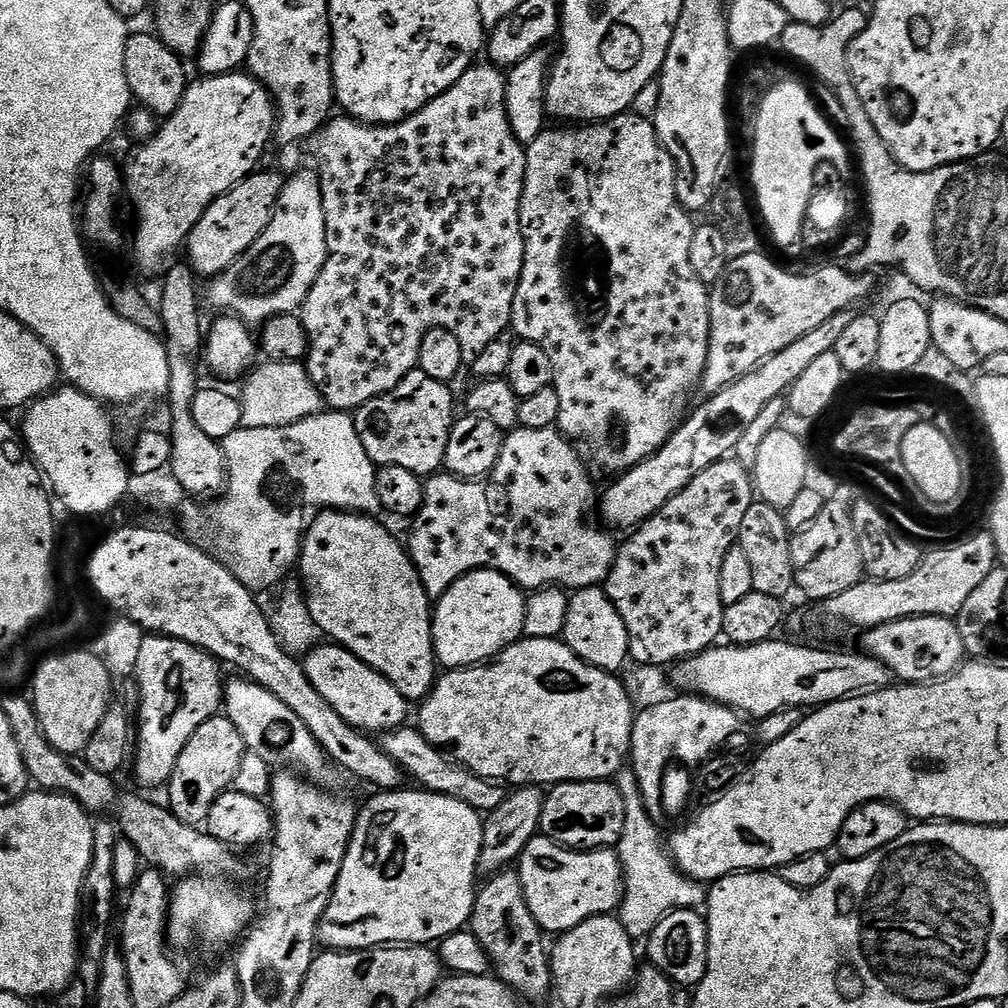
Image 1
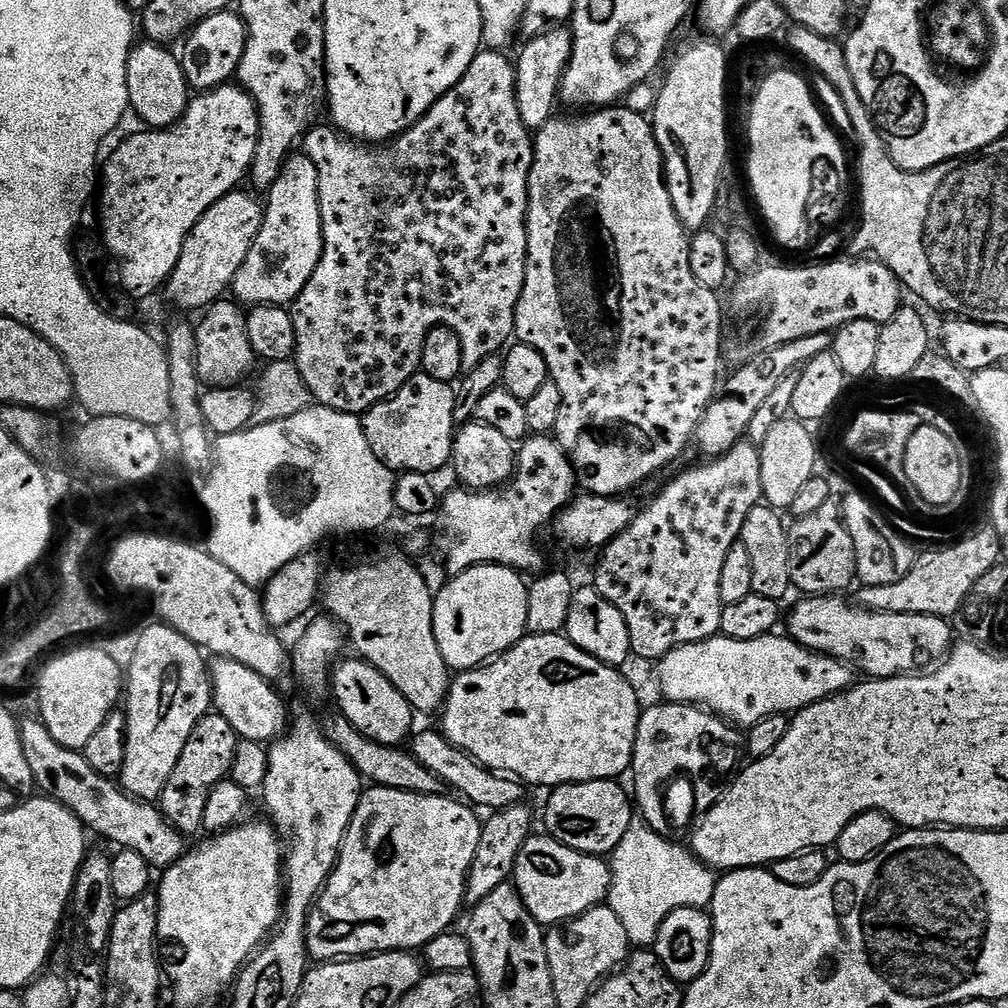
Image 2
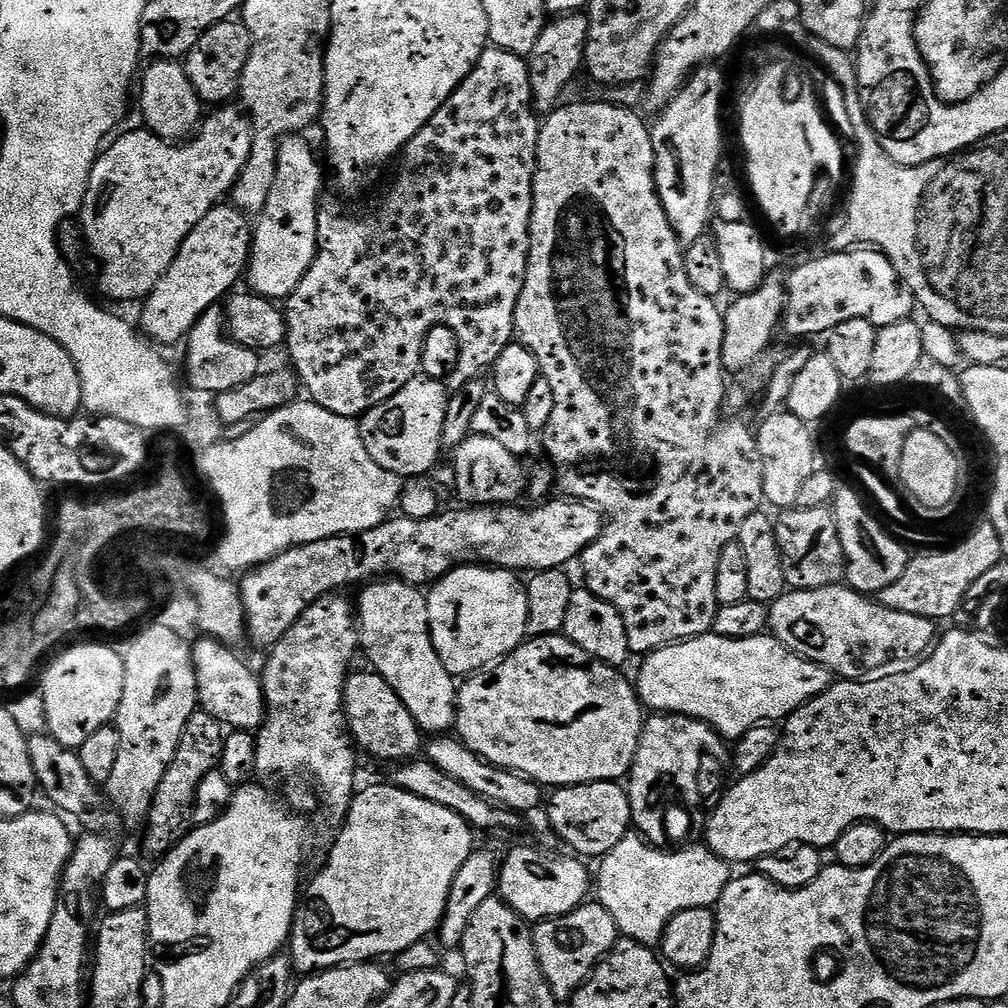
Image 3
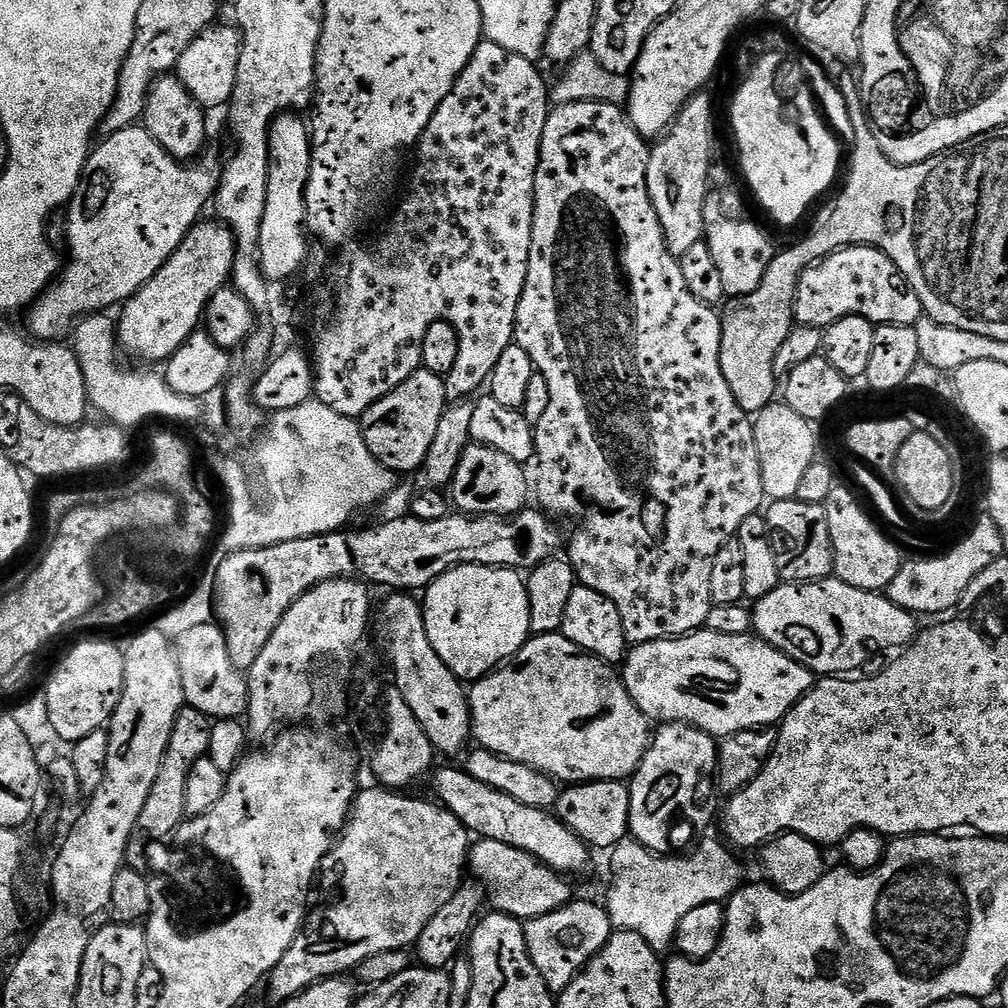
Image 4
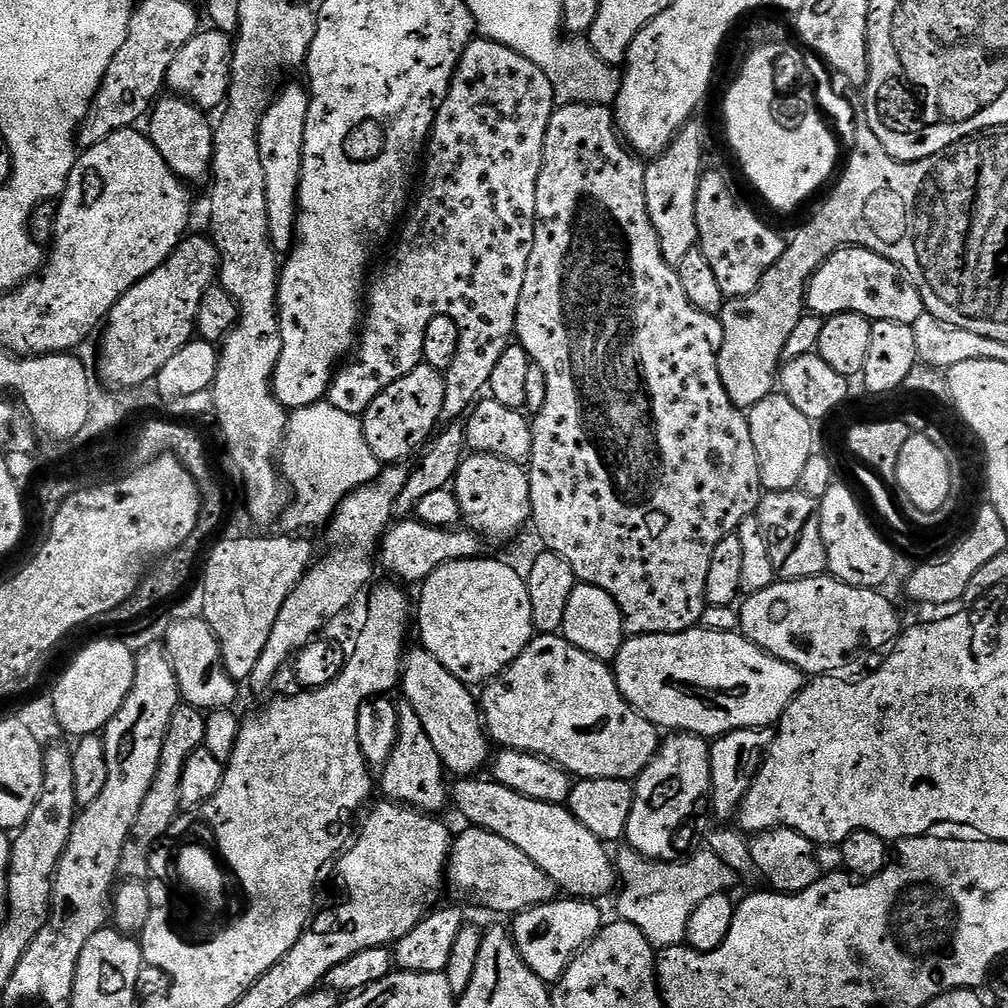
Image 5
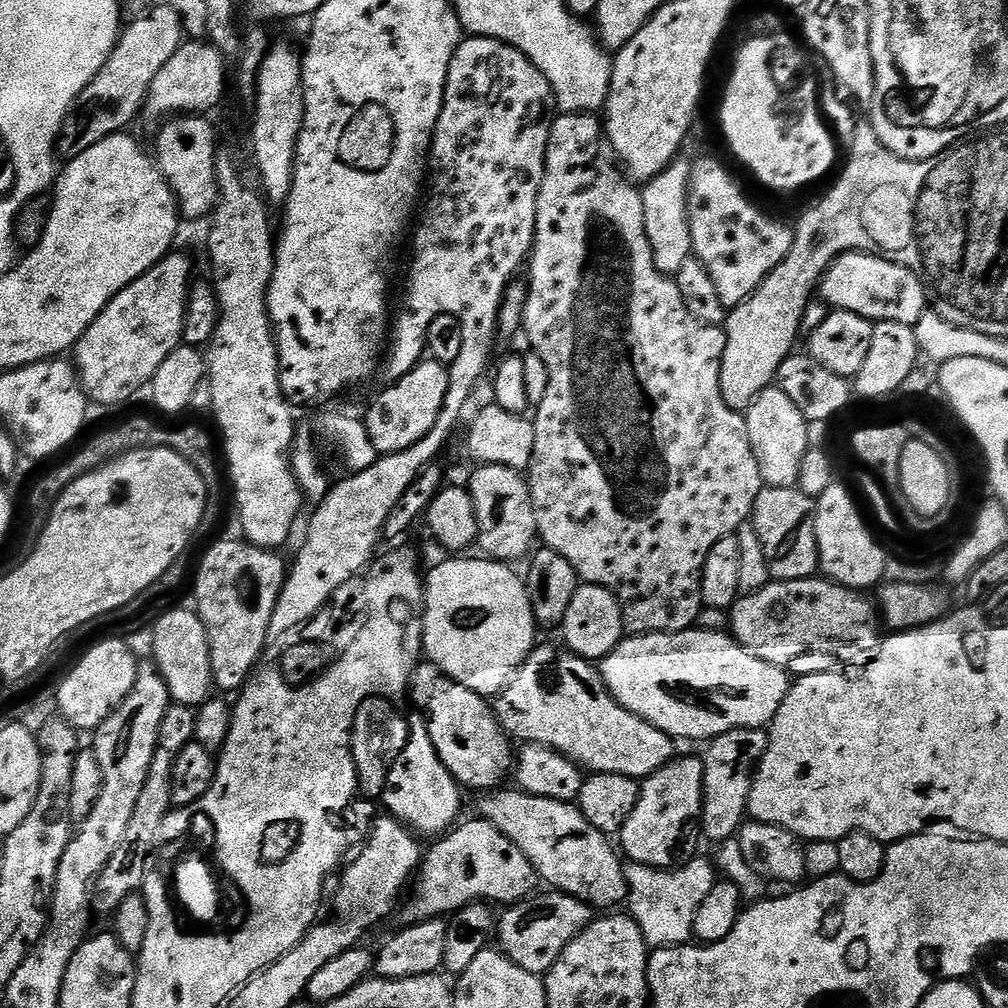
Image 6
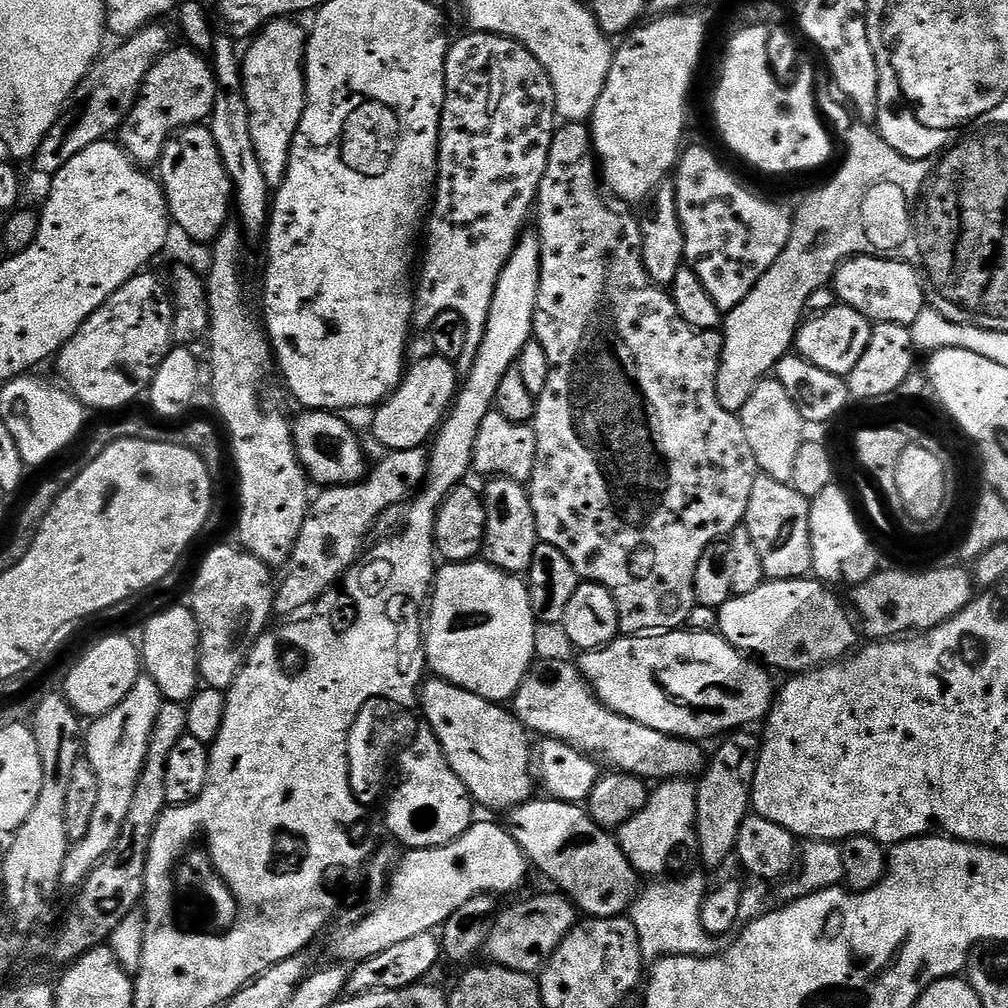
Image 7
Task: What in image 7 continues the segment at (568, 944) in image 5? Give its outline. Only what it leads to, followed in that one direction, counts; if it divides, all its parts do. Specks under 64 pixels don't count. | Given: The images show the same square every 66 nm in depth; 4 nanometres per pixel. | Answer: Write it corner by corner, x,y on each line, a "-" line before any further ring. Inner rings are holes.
563,894
555,895
532,896
510,905
505,912
503,909
492,921
492,929
483,947
483,951
488,952
487,959
515,972
539,973
562,938
578,922
578,912
572,901

